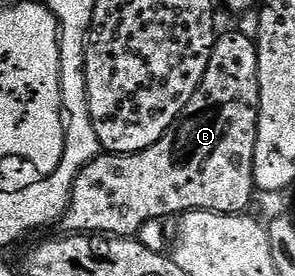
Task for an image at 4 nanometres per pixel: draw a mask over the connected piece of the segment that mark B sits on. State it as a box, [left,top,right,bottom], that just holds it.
[63,34,261,238]

